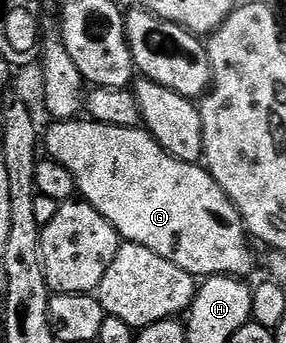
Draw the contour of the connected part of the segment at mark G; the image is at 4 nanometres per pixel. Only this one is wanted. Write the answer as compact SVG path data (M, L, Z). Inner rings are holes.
M89 120L51 121L49 125L50 127L44 130L45 153L49 157L56 159L60 164L64 164L64 168L68 168L68 172L72 172L77 193L81 195L89 206L96 208L96 212L100 212L100 216L104 216L104 220L108 220L108 224L112 224L112 228L116 228L119 239L135 242L144 248L152 248L152 252L156 252L156 256L164 256L164 260L172 260L172 264L184 268L184 272L193 274L199 279L210 278L213 274L250 276L246 274L253 272L254 250L250 247L252 242L248 237L246 225L242 223L240 212L234 207L232 200L228 200L224 188L220 188L220 184L216 184L214 177L206 171L205 165L176 160L176 156L172 156L167 152L150 133L142 128L116 128L115 126Z

